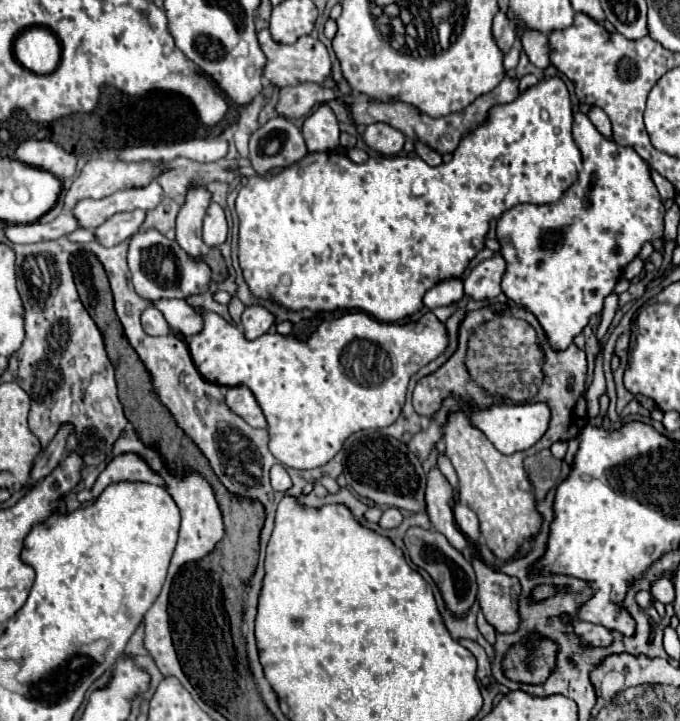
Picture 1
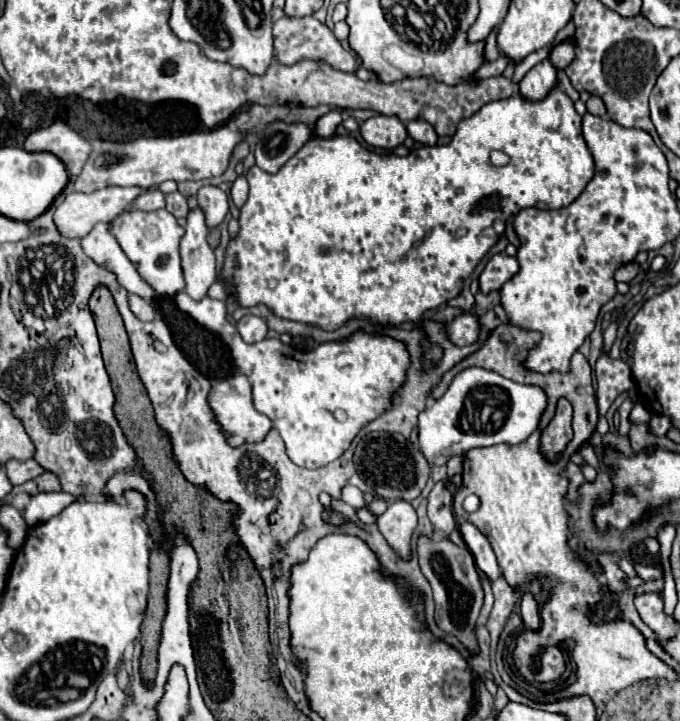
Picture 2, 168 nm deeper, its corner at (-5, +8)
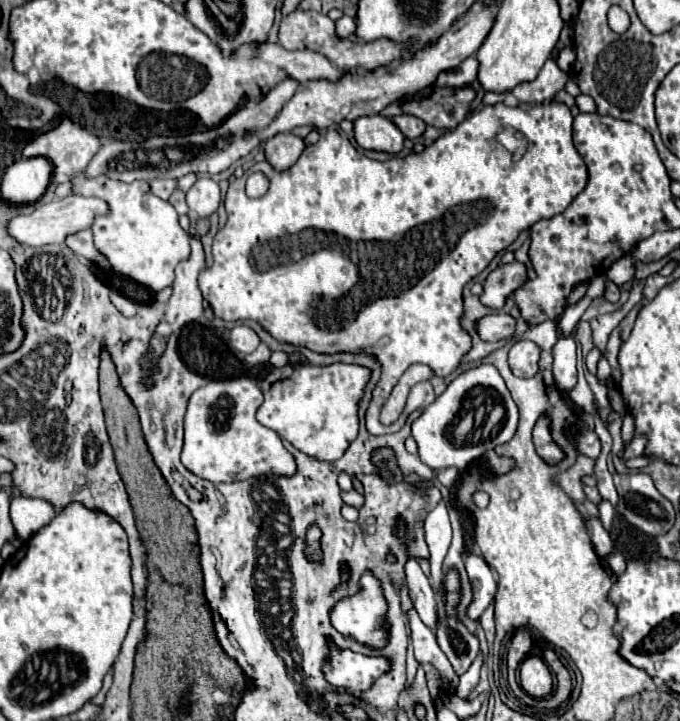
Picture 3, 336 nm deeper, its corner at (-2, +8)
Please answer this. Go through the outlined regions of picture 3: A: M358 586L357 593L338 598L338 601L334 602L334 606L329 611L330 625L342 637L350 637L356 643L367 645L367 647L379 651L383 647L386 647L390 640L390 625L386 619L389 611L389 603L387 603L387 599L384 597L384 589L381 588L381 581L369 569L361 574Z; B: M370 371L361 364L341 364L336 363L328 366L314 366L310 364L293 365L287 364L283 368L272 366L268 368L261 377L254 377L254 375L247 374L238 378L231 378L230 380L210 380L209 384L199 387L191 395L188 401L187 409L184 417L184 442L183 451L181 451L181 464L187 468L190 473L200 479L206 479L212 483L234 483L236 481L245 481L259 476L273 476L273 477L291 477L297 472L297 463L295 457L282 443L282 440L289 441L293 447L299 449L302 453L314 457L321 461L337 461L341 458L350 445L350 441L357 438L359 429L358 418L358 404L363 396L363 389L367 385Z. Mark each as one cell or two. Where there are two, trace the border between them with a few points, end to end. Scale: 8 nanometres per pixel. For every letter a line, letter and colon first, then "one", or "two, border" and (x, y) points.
A: one
B: two, border (256, 377), (257, 386), (262, 393), (263, 399), (256, 410), (255, 417), (282, 439)

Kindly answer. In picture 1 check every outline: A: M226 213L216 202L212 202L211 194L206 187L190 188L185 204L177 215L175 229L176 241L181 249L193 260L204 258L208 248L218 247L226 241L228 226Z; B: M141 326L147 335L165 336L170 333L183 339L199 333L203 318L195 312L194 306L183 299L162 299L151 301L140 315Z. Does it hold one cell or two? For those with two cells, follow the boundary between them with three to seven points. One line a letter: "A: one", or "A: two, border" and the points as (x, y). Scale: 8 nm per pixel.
A: two, border (211, 201), (208, 204), (201, 225), (201, 237), (207, 248)
B: two, border (150, 305), (153, 305), (161, 313), (171, 332)

